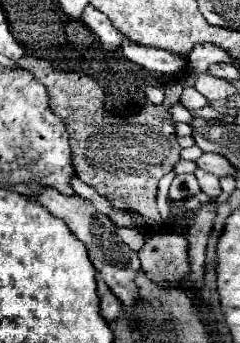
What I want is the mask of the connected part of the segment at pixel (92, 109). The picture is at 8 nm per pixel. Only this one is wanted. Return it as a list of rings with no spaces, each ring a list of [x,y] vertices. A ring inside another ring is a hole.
[[[23,56],[17,66],[31,72],[35,80],[47,88],[51,112],[63,120],[69,132],[75,174],[105,196],[115,208],[145,216],[148,226],[164,224],[157,208],[158,184],[179,162],[181,148],[177,146],[175,120],[171,118],[169,108],[181,100],[181,84],[167,84],[165,102],[161,106],[147,104],[137,114],[117,116],[105,110],[105,94],[89,76],[53,70],[47,60],[35,56]]]

